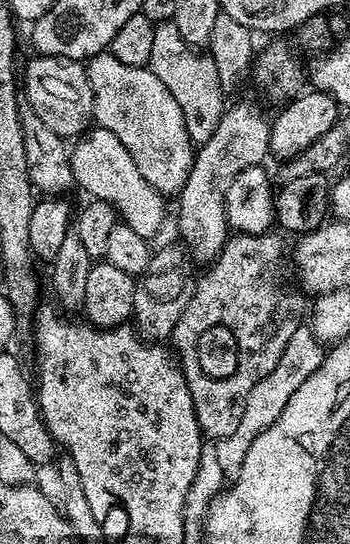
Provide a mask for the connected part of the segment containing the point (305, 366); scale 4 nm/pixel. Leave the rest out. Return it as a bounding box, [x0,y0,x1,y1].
[217,324,324,479]

